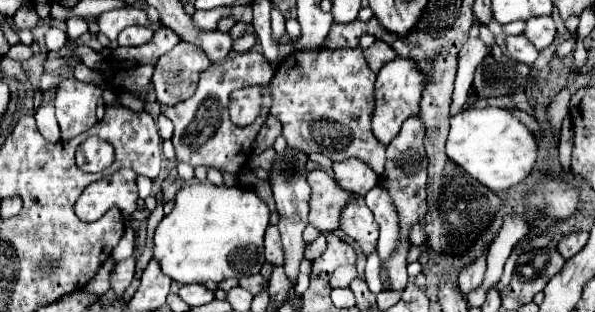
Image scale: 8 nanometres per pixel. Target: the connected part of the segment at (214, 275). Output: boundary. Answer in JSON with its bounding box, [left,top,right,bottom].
[153,183,269,283]

